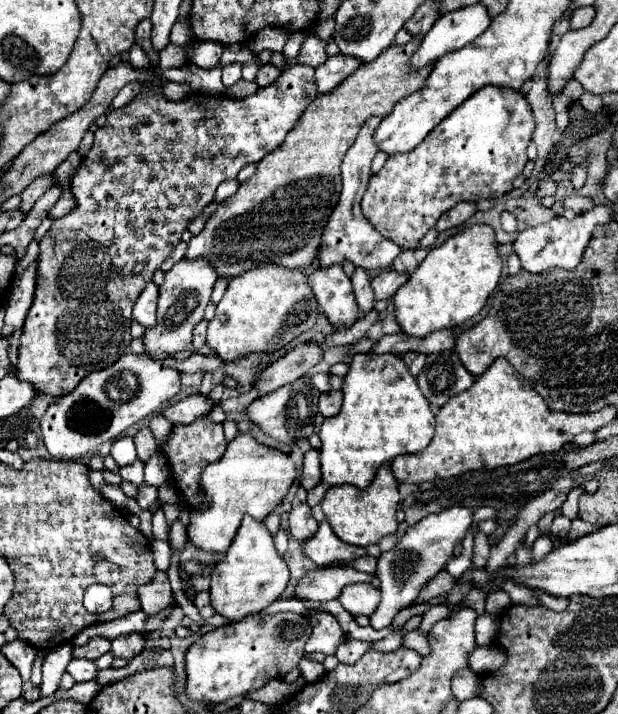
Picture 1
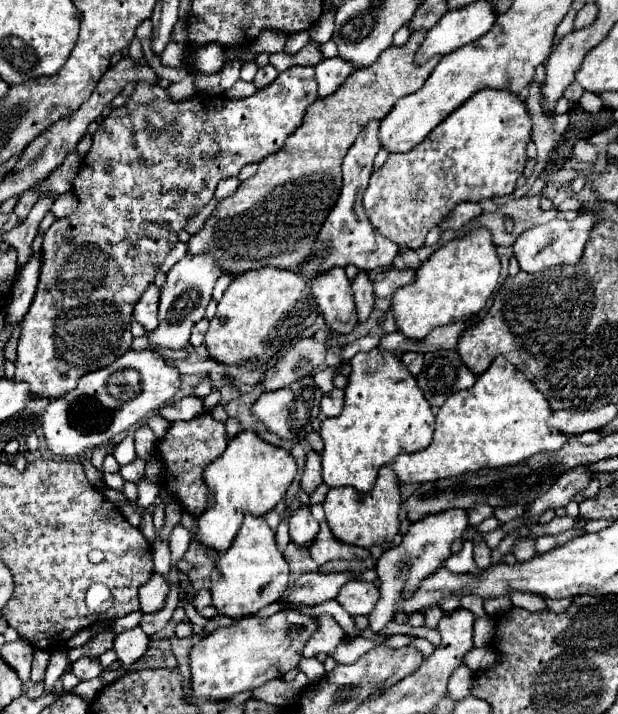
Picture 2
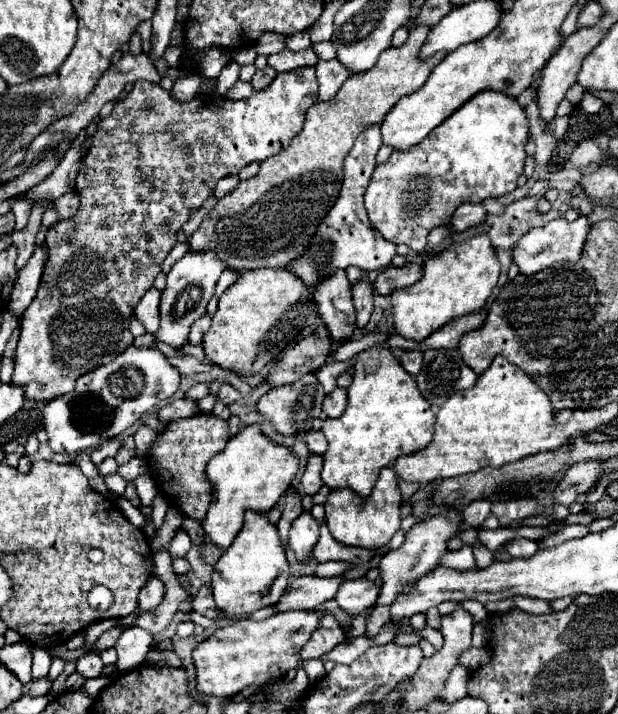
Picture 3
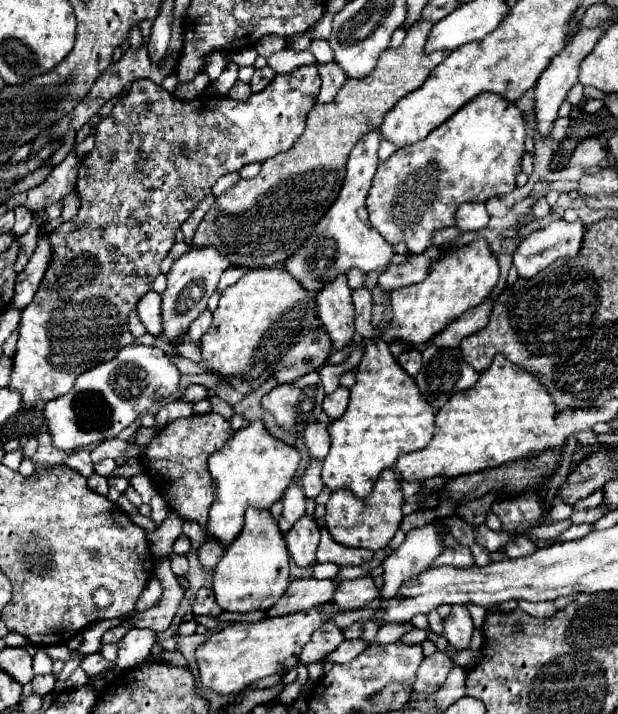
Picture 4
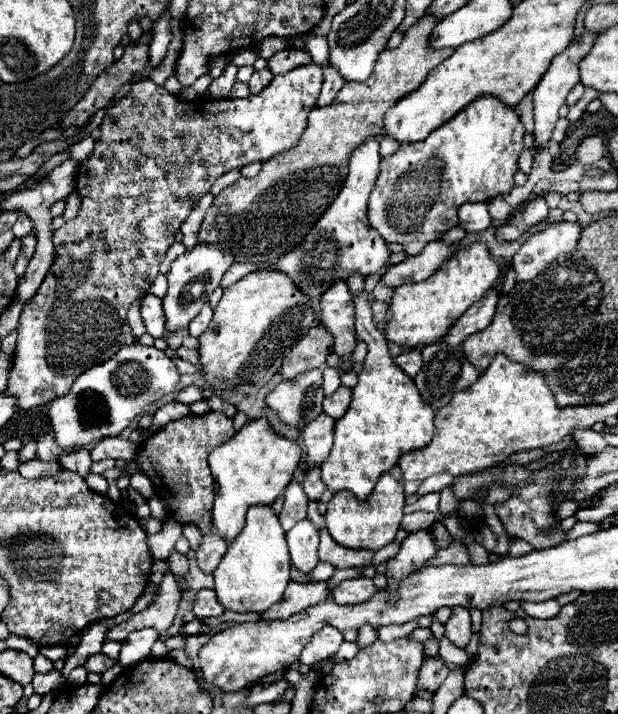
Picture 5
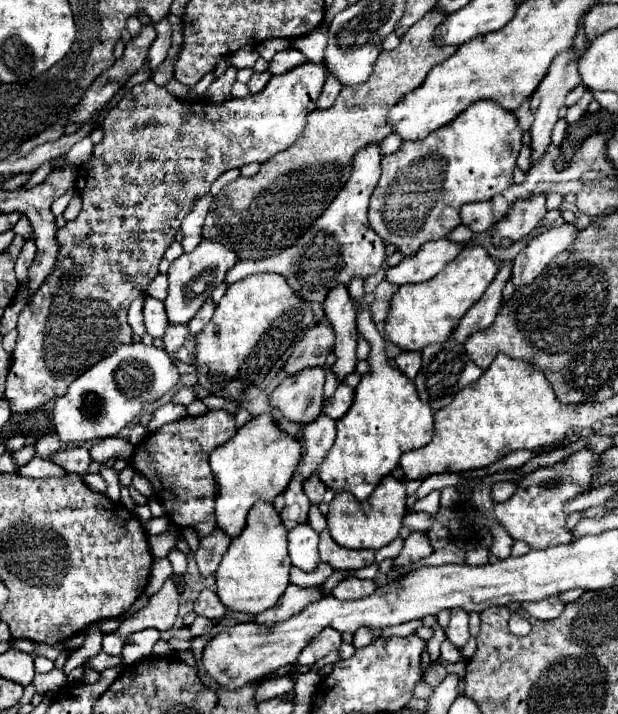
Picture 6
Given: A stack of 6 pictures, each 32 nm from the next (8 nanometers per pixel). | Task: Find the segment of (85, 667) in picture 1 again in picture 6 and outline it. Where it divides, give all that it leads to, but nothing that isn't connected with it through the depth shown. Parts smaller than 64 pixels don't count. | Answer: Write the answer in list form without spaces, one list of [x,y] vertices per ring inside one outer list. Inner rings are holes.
[[[100,652],[98,656],[94,656],[86,662],[86,668],[94,668],[98,672],[112,668],[112,666],[120,666],[120,656],[108,656],[106,652]]]

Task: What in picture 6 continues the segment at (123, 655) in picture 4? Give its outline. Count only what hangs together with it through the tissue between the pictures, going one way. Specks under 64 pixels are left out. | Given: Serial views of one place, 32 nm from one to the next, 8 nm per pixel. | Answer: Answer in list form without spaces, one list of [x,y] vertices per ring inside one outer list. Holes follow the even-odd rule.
[[[146,628],[140,632],[134,632],[128,636],[124,648],[122,648],[122,664],[132,666],[140,662],[142,658],[148,658],[152,654],[152,646],[160,640],[160,632],[156,628]]]

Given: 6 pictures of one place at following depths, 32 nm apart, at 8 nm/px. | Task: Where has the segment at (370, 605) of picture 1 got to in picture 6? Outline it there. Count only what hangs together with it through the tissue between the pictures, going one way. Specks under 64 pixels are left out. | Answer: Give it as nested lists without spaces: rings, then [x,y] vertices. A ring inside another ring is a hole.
[[[346,578],[342,580],[334,590],[332,590],[332,596],[338,598],[338,600],[362,600],[370,594],[374,594],[376,590],[376,584],[374,580],[360,580],[360,578]]]

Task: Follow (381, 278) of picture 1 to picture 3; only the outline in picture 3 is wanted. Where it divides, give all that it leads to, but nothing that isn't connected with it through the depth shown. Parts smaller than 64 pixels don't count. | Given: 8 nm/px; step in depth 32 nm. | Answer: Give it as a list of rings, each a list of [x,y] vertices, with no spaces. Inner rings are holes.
[[[418,260],[416,264],[410,264],[410,266],[404,266],[404,268],[396,268],[396,266],[386,268],[384,272],[378,274],[378,278],[374,282],[376,294],[388,296],[392,290],[412,286],[414,280],[420,280],[422,264],[424,264],[424,260]]]

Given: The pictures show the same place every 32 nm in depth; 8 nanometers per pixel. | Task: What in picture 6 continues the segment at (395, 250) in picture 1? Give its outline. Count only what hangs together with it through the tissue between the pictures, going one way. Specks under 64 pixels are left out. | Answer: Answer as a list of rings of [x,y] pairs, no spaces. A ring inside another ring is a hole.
[[[376,142],[360,148],[352,158],[352,174],[348,184],[344,184],[324,216],[320,216],[320,220],[308,228],[308,232],[294,244],[294,248],[280,252],[280,256],[270,256],[268,260],[236,262],[228,270],[224,284],[230,286],[258,272],[276,272],[286,276],[292,288],[308,302],[322,302],[328,290],[332,290],[336,284],[348,284],[354,276],[366,278],[376,274],[386,262],[386,244],[368,226],[368,200],[380,178],[380,160],[382,156]]]

